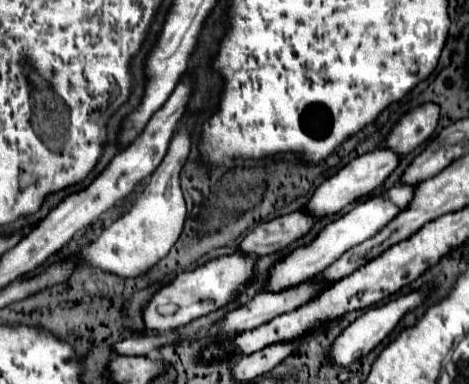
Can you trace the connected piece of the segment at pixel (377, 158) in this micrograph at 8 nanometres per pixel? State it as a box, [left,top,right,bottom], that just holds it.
[304,150,400,220]

